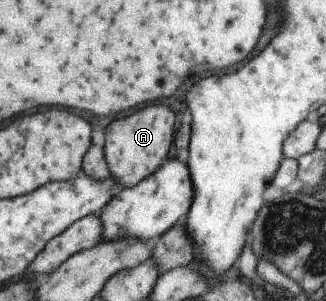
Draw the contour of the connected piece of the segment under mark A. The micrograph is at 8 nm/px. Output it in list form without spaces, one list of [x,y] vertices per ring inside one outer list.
[[[153,104],[125,118],[117,118],[107,126],[103,147],[105,160],[118,186],[135,187],[159,170],[173,146],[173,124],[173,112],[161,104]]]

